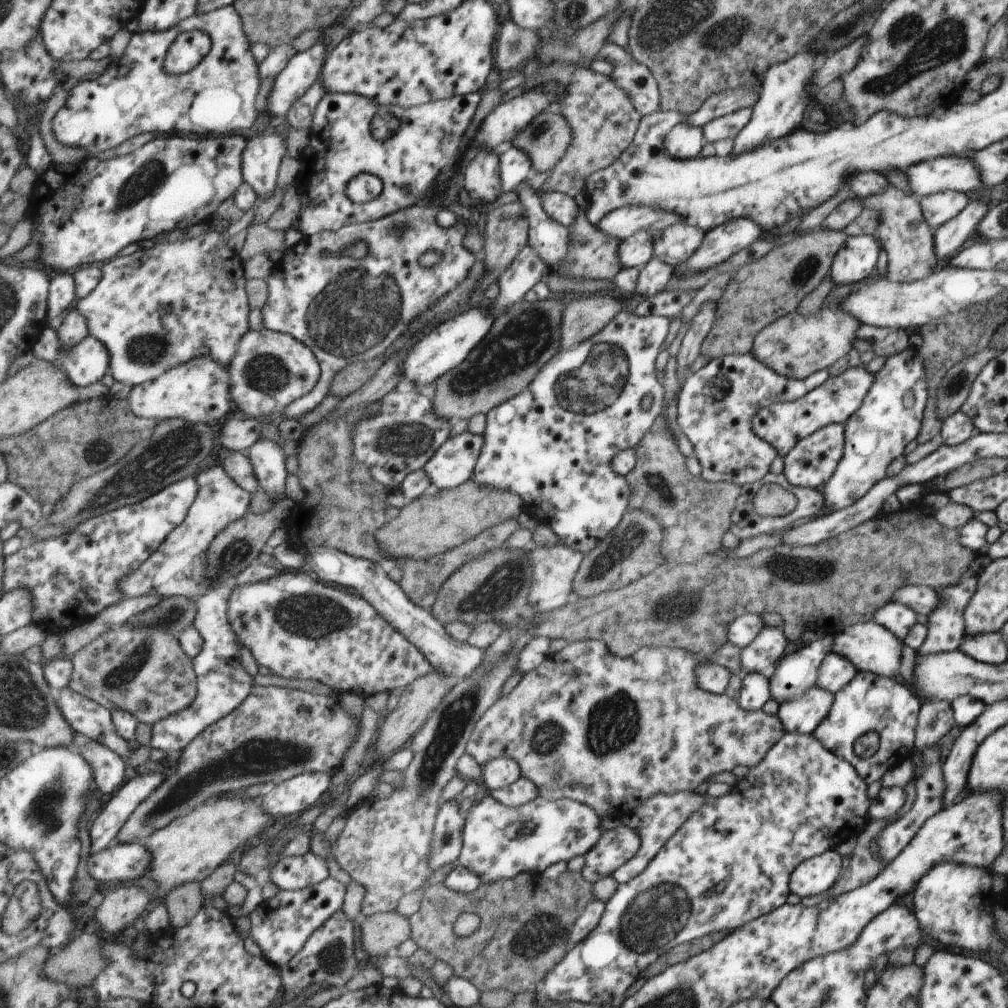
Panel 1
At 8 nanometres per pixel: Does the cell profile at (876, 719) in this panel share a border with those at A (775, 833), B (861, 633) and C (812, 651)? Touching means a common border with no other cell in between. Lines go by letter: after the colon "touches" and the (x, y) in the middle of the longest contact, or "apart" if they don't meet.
A: touches (840, 757)
B: touches (877, 674)
C: apart

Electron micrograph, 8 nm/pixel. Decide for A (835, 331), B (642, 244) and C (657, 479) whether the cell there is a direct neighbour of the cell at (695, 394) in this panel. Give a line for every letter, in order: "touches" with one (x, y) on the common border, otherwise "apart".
A: touches (782, 374)
B: apart
C: touches (720, 481)

